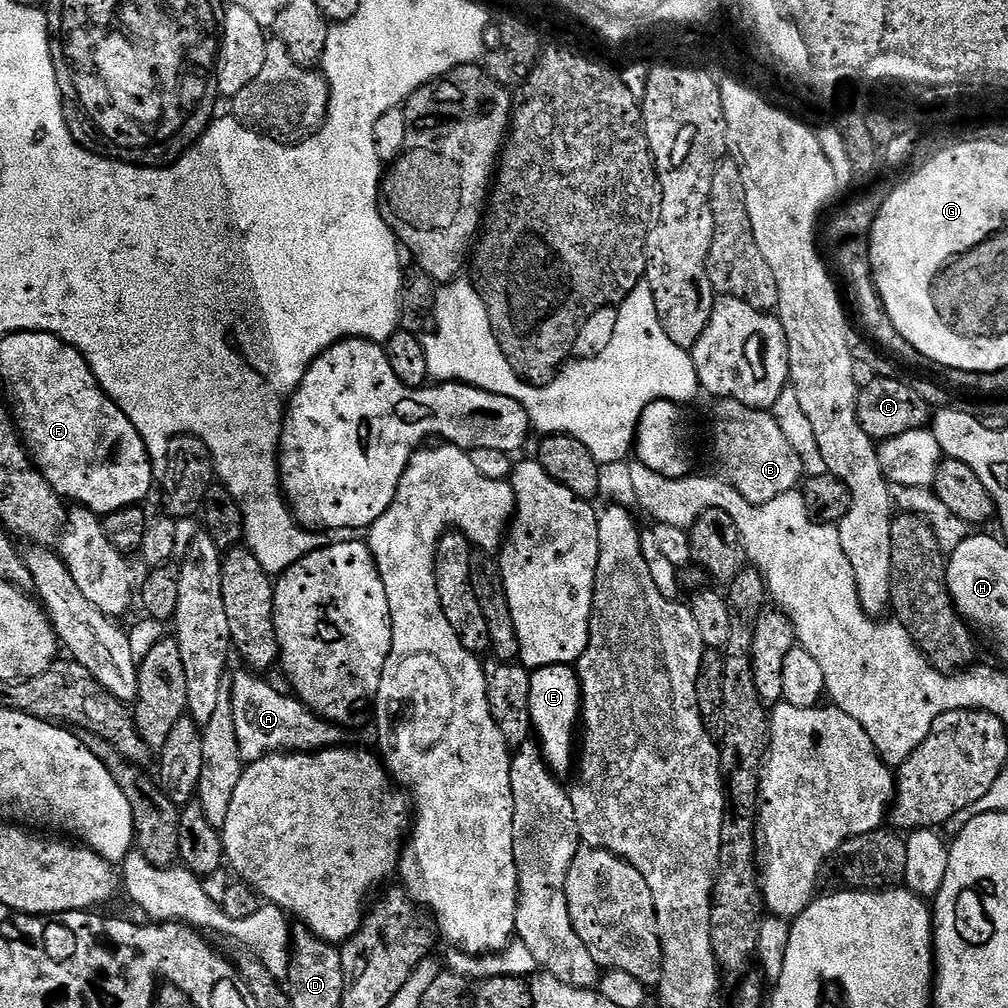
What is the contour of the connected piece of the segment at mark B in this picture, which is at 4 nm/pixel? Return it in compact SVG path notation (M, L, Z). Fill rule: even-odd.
M720 400L712 412L712 448L724 467L723 475L751 504L765 504L782 494L793 491L805 479L803 462L790 446L790 441L782 434L782 429L771 411L751 408L737 400Z

